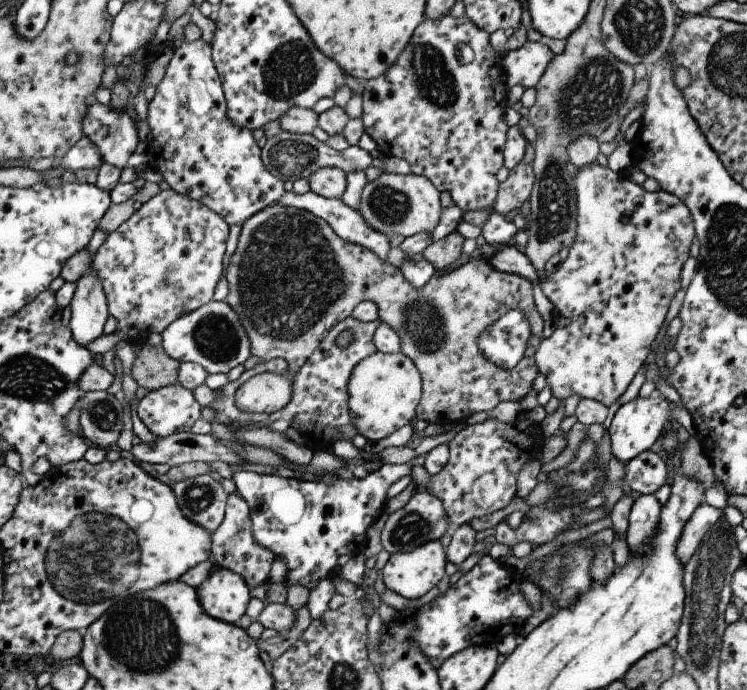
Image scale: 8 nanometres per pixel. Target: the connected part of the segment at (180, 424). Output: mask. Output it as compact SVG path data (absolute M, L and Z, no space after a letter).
M180 383L149 391L137 404L136 414L155 437L190 431L201 418L201 406L192 391Z

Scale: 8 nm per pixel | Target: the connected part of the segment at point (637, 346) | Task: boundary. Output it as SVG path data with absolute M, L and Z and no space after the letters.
M597 161L587 164L577 170L575 177L575 190L577 200L577 235L575 243L569 248L569 254L566 260L561 262L558 268L546 275L545 279L539 280L540 288L544 296L554 305L552 318L558 321L558 328L550 337L544 338L542 344L537 348L535 354L536 366L539 372L542 372L547 378L547 383L550 385L552 395L556 398L568 398L569 396L580 396L582 399L592 399L609 407L614 404L624 392L636 372L644 365L646 356L650 354L651 344L654 342L664 320L668 314L668 306L674 294L680 290L680 271L682 264L689 257L690 245L692 238L695 236L695 226L688 207L676 195L659 189L655 192L646 191L642 186L637 185L633 180L630 180L628 175L616 173L607 167L601 165Z

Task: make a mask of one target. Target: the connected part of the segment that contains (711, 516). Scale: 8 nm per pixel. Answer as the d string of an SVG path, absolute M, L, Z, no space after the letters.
M704 502L696 507L696 510L691 514L691 518L683 526L676 547L676 556L684 566L692 553L698 548L700 541L704 540L705 532L708 532L708 529L720 516L723 516L722 509L717 509Z

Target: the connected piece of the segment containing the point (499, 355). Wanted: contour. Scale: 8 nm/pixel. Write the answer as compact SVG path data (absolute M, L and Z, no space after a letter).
M514 309L479 336L479 349L497 367L510 370L521 361L530 337L531 330L525 314Z

